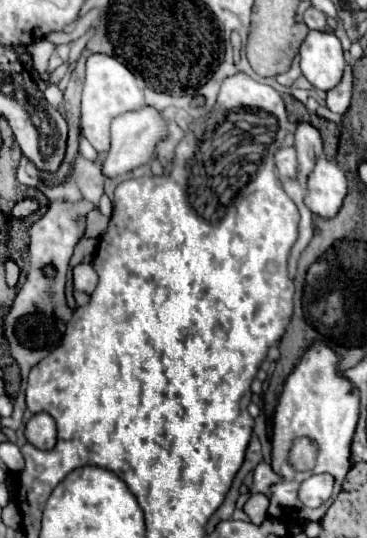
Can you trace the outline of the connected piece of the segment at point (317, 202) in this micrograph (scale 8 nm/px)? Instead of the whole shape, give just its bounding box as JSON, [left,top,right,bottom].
[307,156,347,218]

